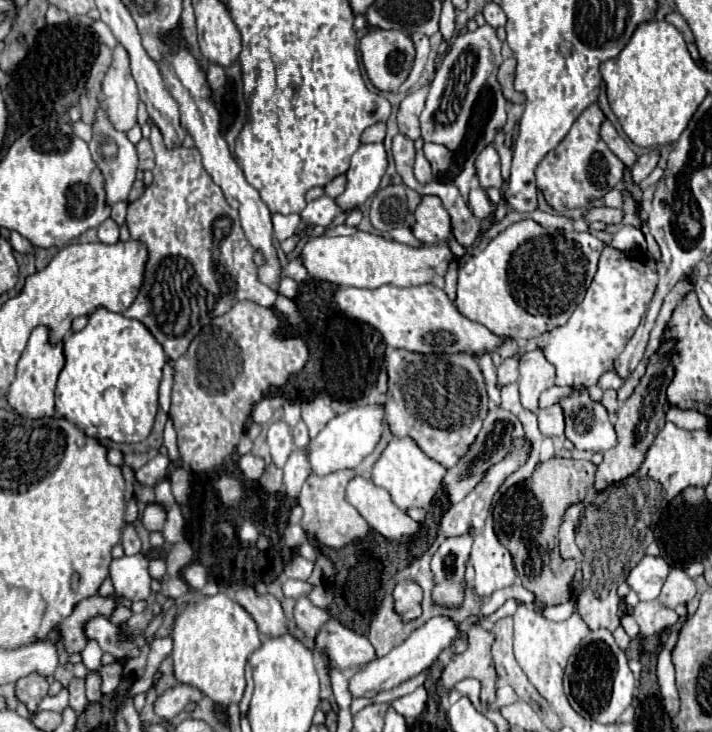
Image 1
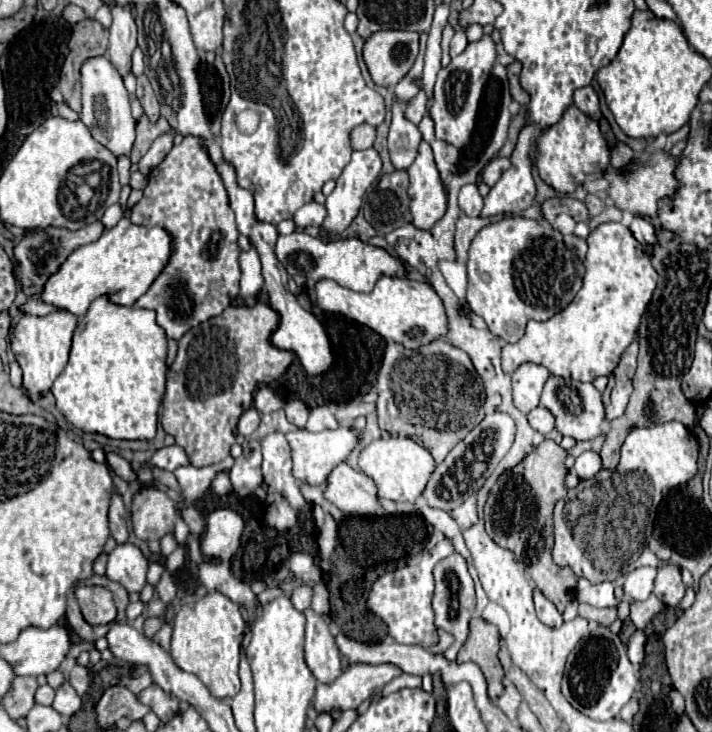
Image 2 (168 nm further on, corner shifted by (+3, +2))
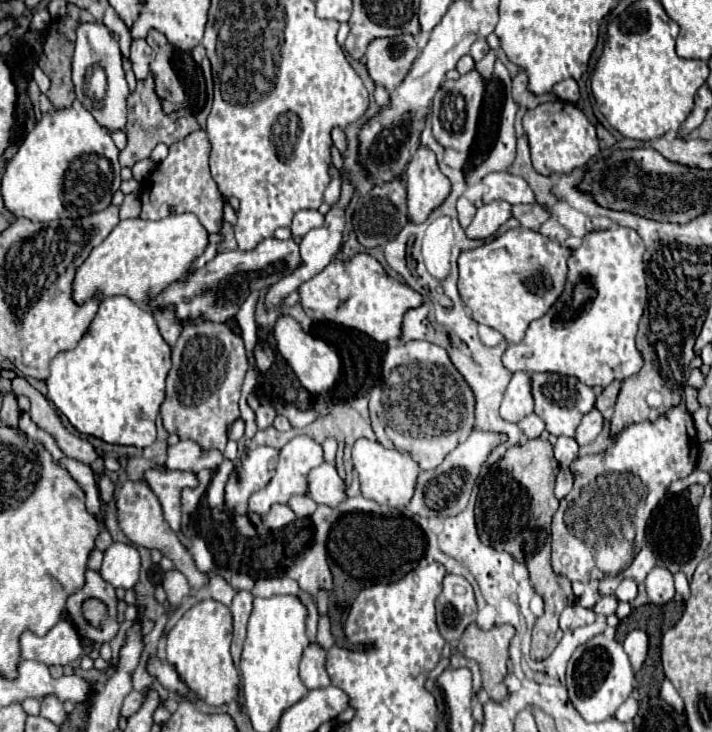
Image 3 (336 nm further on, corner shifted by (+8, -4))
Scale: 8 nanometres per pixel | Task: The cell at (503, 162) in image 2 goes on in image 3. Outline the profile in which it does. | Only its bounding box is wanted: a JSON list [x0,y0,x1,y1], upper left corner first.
[481,172,535,204]

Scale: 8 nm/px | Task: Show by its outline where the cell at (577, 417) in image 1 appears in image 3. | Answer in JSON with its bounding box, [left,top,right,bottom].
[531,374,595,436]

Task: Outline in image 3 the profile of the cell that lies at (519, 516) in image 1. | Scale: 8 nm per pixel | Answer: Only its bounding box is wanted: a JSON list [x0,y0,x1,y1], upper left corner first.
[475,438,575,660]

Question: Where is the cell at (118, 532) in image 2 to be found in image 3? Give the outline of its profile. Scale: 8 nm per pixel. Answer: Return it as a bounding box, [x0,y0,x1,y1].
[99,474,113,504]

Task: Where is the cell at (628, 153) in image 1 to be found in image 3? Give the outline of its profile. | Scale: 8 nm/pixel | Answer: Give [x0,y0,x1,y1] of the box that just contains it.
[553,80,579,102]

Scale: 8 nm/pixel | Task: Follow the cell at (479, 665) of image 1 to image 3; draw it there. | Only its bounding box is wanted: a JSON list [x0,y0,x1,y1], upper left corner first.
[457,624,513,702]

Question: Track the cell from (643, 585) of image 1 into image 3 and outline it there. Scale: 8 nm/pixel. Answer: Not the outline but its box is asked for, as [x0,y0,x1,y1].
[615,578,637,602]

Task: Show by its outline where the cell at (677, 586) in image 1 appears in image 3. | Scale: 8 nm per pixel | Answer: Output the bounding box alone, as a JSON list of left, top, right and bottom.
[645,566,675,604]

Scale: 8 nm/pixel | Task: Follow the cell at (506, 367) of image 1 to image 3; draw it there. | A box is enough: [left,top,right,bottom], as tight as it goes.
[503,228,647,386]

